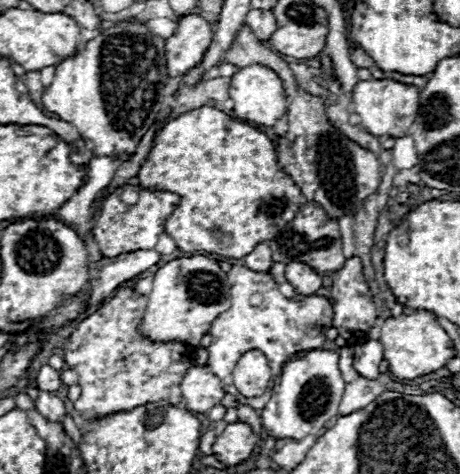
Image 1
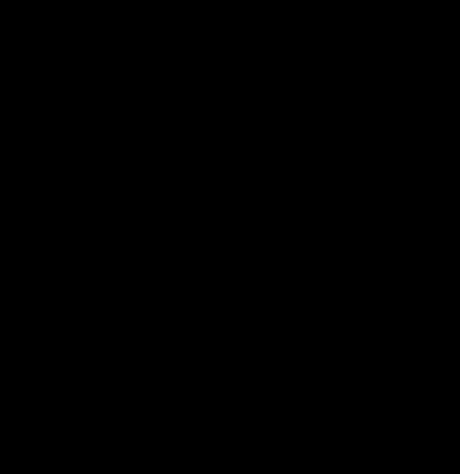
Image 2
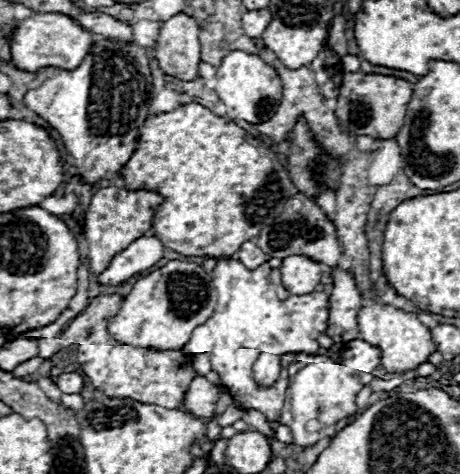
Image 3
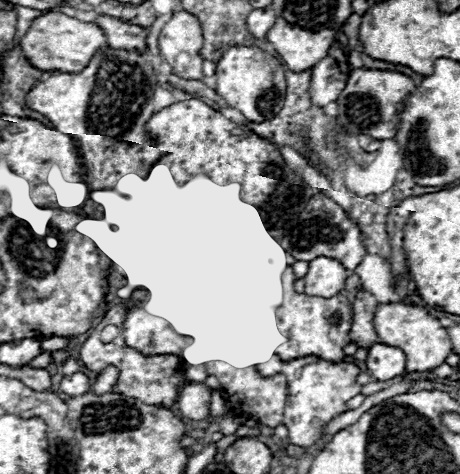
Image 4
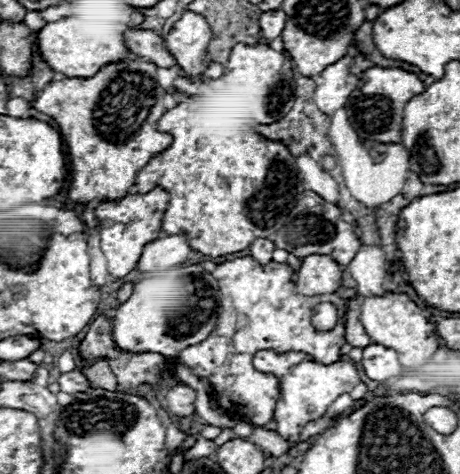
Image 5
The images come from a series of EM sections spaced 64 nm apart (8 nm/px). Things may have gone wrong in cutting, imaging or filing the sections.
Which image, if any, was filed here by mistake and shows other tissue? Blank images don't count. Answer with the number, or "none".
none

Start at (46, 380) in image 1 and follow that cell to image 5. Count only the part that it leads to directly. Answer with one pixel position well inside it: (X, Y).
(71, 383)

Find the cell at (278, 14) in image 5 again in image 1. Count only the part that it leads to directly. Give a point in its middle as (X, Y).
(263, 23)

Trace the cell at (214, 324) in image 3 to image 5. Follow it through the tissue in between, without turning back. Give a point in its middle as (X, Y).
(261, 308)

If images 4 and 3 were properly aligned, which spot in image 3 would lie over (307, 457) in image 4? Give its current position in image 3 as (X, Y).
(309, 456)

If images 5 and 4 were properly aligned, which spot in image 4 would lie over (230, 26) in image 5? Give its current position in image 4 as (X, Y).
(221, 24)

